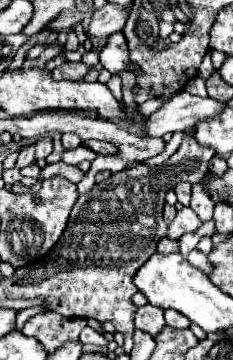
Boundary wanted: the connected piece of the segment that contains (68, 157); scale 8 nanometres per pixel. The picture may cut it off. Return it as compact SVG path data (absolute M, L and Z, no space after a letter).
M79 146L79 148L75 148L75 150L65 150L61 160L63 160L65 164L79 164L79 162L83 162L83 160L93 162L95 158L97 158L97 154L95 154L95 152L91 152L89 148Z

